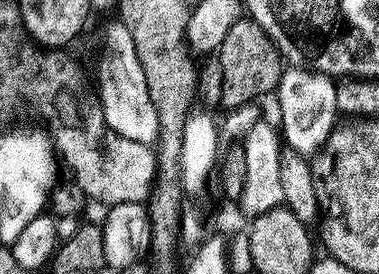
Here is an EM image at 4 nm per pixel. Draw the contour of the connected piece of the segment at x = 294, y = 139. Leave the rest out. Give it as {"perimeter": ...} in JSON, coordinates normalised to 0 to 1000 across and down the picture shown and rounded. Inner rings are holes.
{"perimeter":[[[760,245],[736,288],[736,423],[747,434],[741,496],[755,536],[807,577],[831,577],[852,551],[863,507],[889,464],[884,423],[889,387],[887,303],[850,266],[807,255],[802,245]]]}

